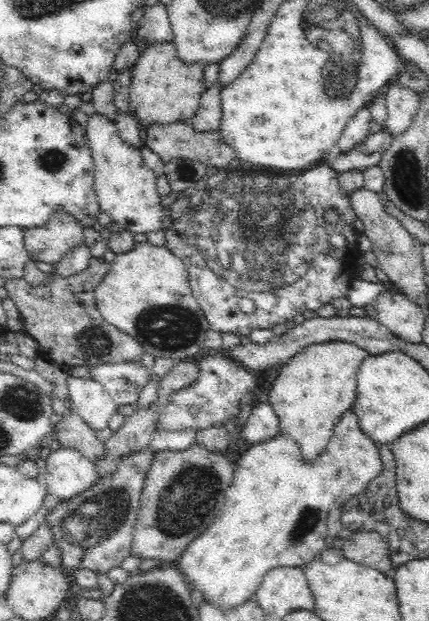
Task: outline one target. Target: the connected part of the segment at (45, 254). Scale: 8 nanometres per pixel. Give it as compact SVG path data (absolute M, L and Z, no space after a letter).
M58 207L41 228L23 229L23 244L31 261L55 264L73 248L83 245L84 227Z

